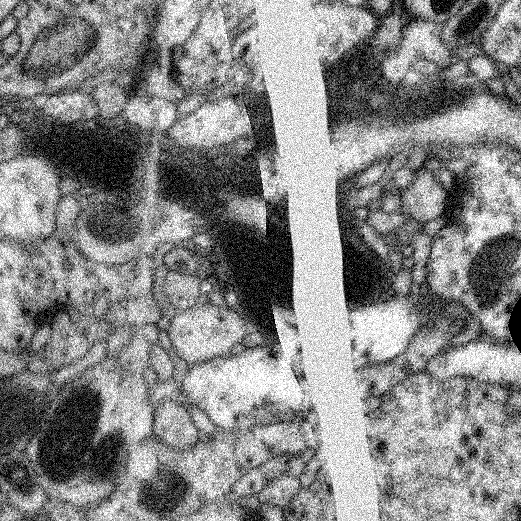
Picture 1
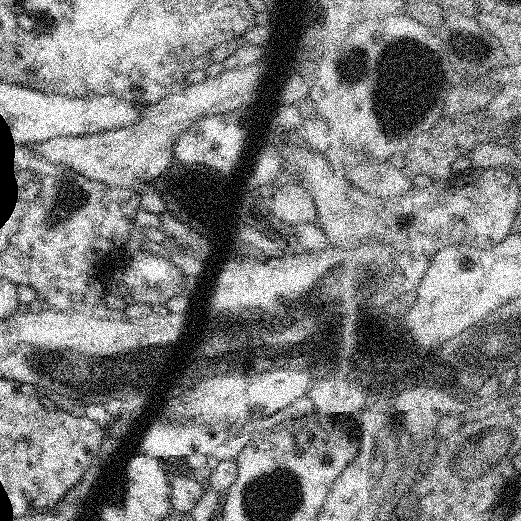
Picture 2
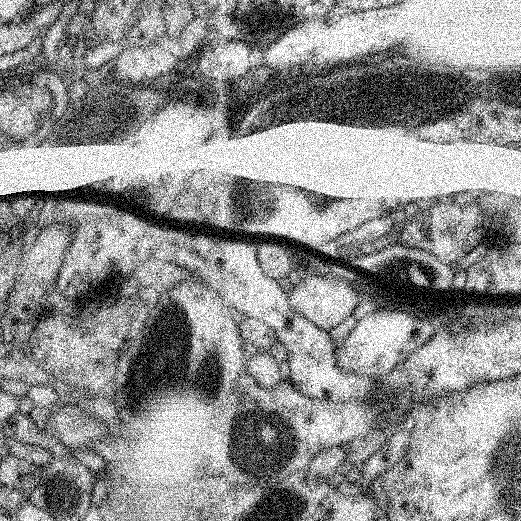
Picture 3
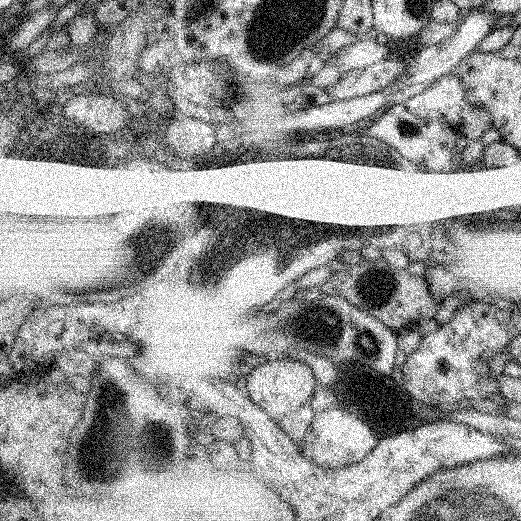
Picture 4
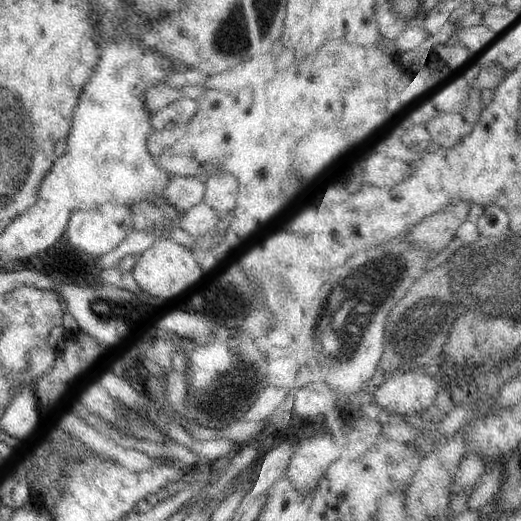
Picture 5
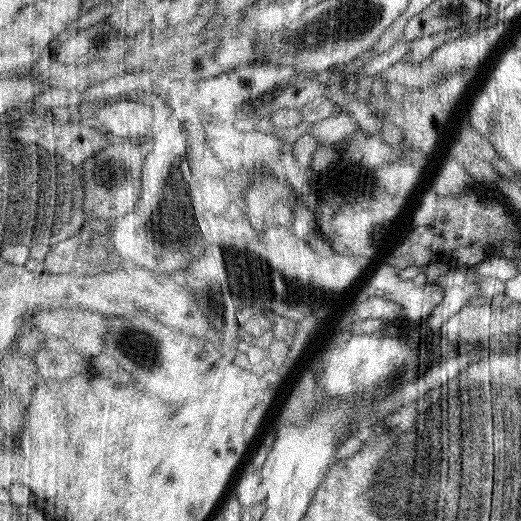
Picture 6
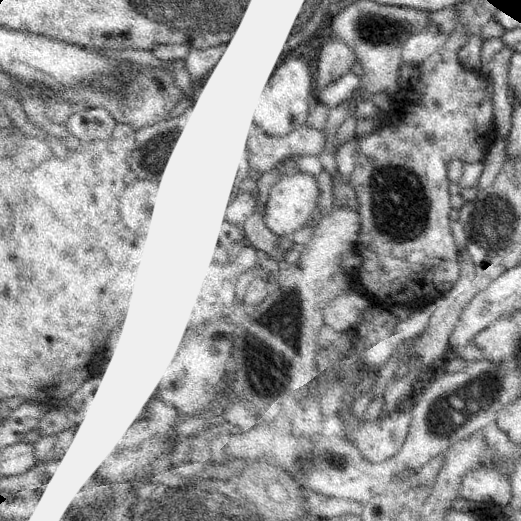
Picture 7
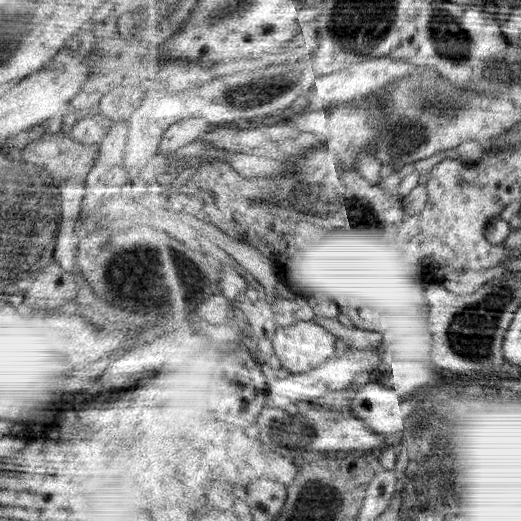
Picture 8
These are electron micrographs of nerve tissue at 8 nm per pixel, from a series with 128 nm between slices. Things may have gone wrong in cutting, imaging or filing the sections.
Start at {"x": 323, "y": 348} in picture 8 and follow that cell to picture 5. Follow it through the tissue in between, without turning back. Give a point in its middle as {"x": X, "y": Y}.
{"x": 167, "y": 269}

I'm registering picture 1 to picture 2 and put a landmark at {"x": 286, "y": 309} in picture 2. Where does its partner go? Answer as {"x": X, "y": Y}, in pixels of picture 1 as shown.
{"x": 209, "y": 199}

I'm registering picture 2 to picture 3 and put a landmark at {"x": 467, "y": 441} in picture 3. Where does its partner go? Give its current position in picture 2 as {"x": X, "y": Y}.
{"x": 152, "y": 47}

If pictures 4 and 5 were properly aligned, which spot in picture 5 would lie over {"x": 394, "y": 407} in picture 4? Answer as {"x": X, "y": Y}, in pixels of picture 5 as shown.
{"x": 64, "y": 267}

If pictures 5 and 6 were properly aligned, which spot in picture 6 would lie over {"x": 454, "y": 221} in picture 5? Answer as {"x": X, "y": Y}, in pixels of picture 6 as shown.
{"x": 45, "y": 262}

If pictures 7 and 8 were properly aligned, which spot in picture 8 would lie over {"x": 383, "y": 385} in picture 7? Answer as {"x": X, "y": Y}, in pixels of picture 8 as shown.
{"x": 218, "y": 153}

